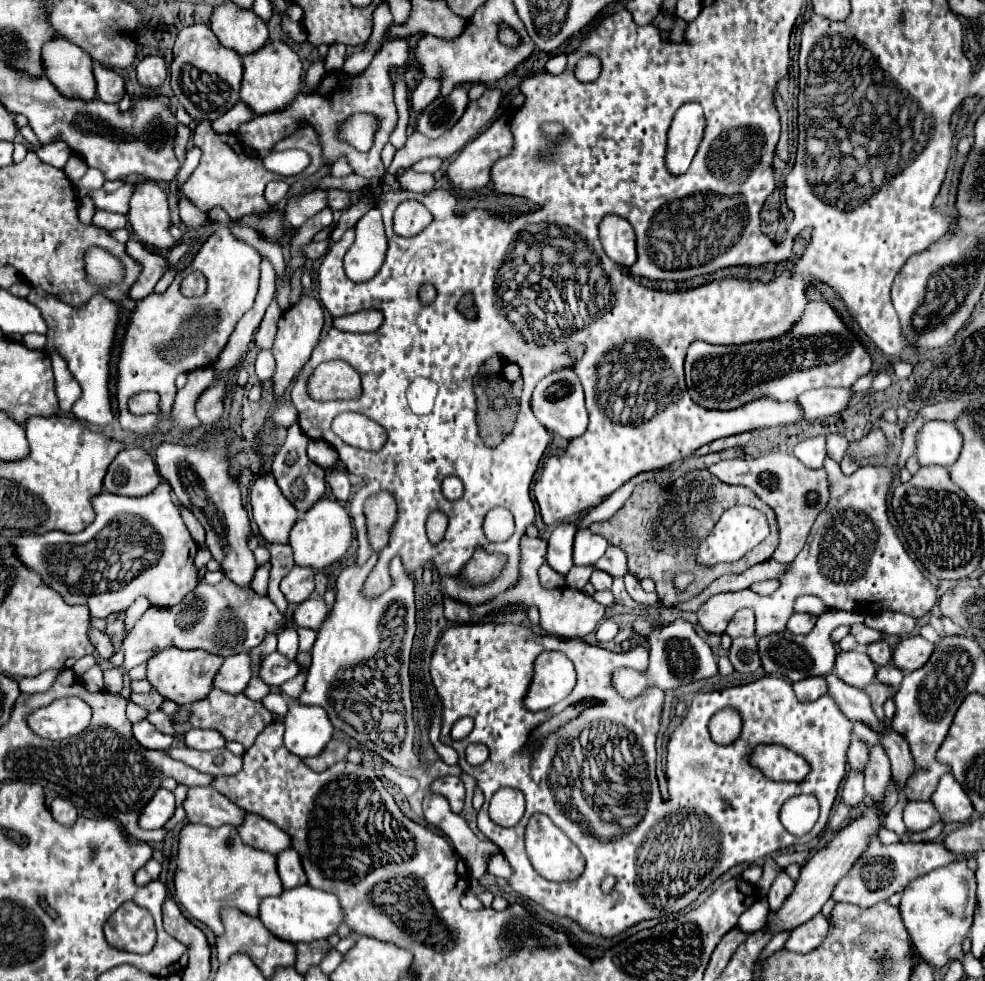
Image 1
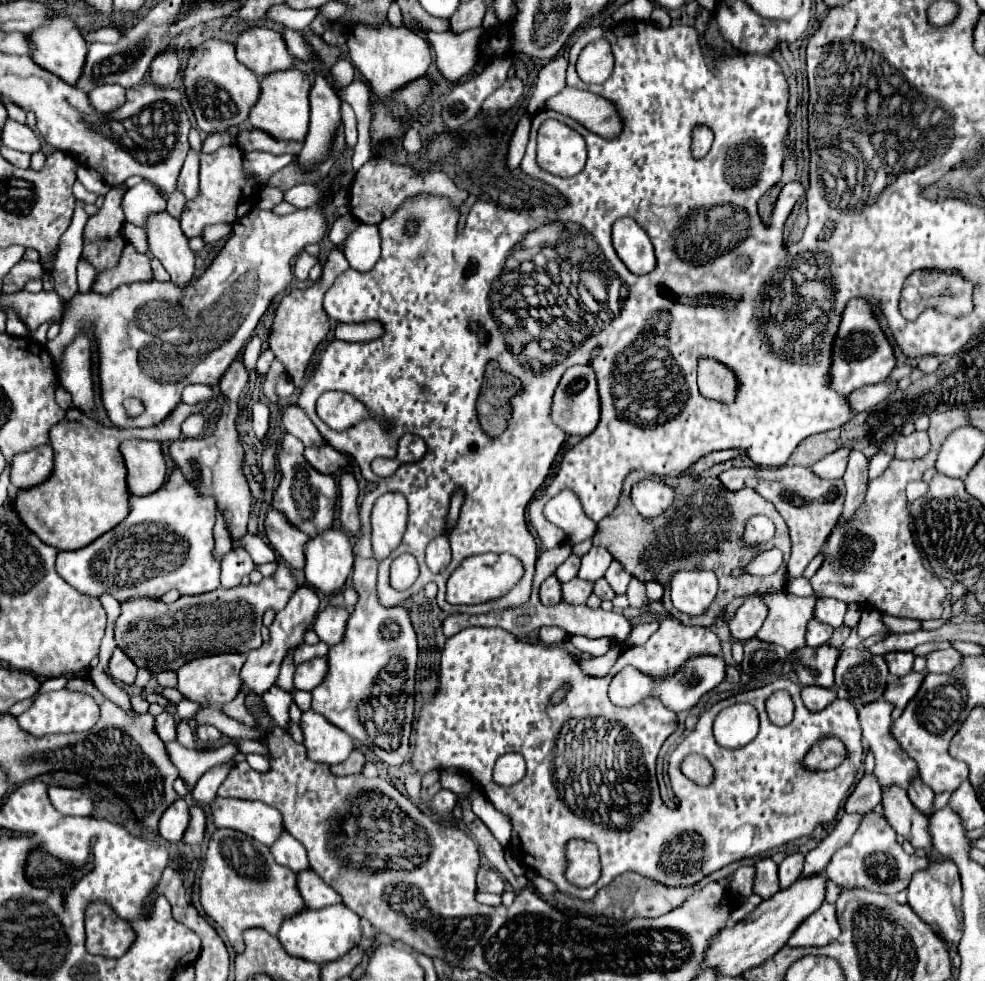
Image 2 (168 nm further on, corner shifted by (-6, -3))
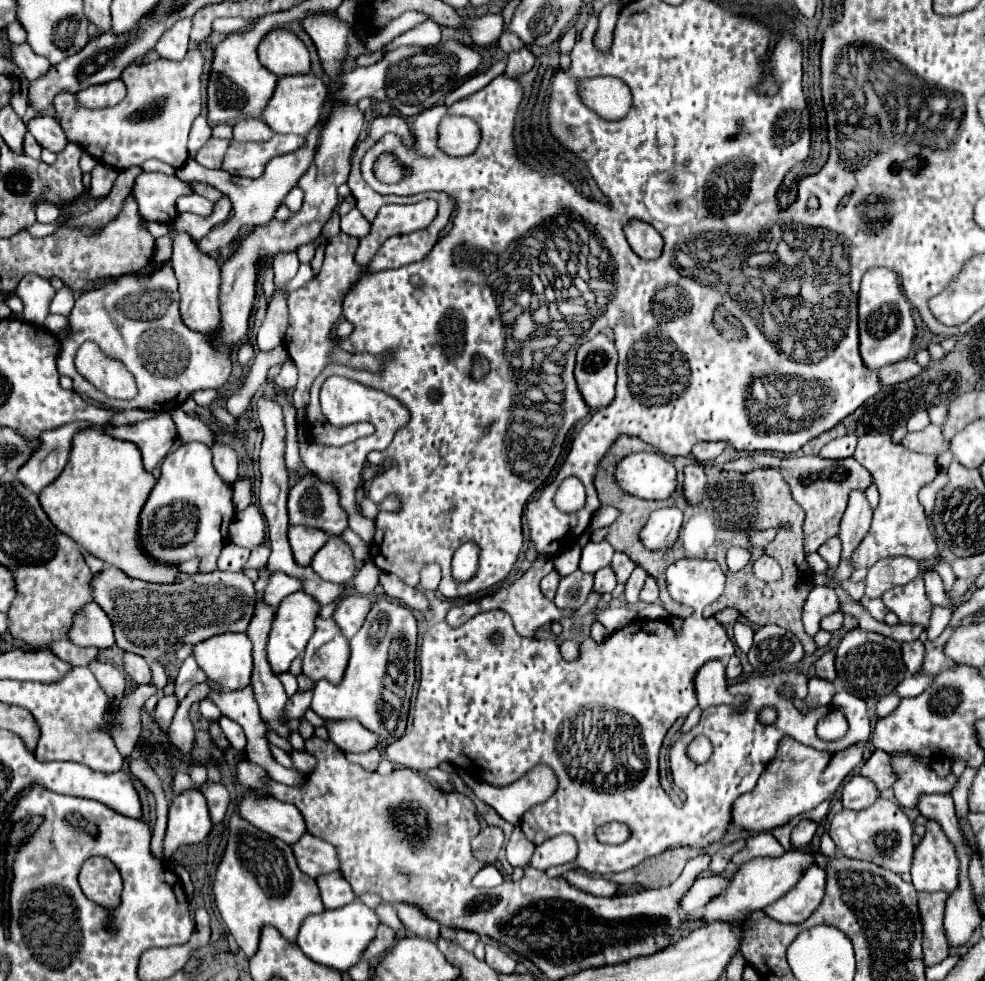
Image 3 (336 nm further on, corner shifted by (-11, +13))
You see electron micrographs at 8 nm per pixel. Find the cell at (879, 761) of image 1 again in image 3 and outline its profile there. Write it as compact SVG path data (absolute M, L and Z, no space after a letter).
M927 820L925 836L915 848L911 868L913 886L919 892L953 894L959 886L959 858L937 820Z

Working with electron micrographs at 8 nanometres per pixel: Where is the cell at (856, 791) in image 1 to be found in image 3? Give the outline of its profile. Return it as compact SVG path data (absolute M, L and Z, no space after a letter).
M789 850L781 858L755 858L747 864L743 864L735 876L731 878L731 886L715 900L707 904L705 924L715 920L745 920L747 914L755 910L763 910L765 906L773 904L781 896L785 896L795 884L801 880L807 868L815 866L815 852L813 850Z

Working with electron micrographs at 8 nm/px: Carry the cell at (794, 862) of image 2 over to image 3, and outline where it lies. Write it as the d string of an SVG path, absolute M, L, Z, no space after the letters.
M801 820L795 828L793 828L793 834L791 834L791 844L795 848L805 848L811 844L811 838L817 830L817 824L811 822L811 820Z

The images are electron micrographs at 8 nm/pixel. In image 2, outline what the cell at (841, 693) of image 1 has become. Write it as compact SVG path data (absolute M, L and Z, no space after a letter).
M876 700L872 704L860 706L858 708L858 716L860 716L860 726L862 726L862 738L868 744L868 748L874 752L876 756L876 768L874 768L874 776L878 778L878 784L882 790L892 788L892 786L900 786L904 790L908 790L910 782L918 776L918 766L916 762L898 746L898 742L890 736L890 712L892 712L892 704L888 700Z

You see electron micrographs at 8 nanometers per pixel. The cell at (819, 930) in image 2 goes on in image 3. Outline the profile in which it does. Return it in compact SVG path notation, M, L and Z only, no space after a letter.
M811 866L803 874L799 884L791 892L787 892L787 896L779 898L775 904L765 908L765 914L783 924L801 924L819 908L825 896L825 884L825 868Z

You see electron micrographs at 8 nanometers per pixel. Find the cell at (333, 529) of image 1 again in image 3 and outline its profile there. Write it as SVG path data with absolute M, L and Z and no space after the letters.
M331 534L327 544L313 556L311 568L329 582L345 584L355 576L355 558L351 546L341 534Z

